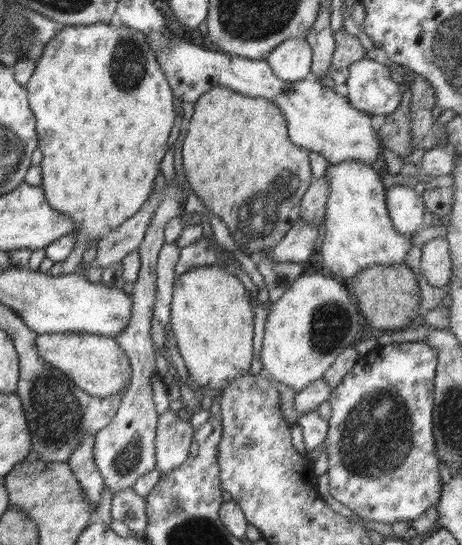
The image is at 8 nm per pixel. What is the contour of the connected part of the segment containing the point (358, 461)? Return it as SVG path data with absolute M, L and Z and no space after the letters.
M425 342L378 345L360 356L343 381L330 393L328 401L332 416L323 441L329 465L330 493L335 500L364 519L391 525L398 520L415 520L439 502L443 482L439 473L441 464L435 454L432 425L437 362L437 351Z

